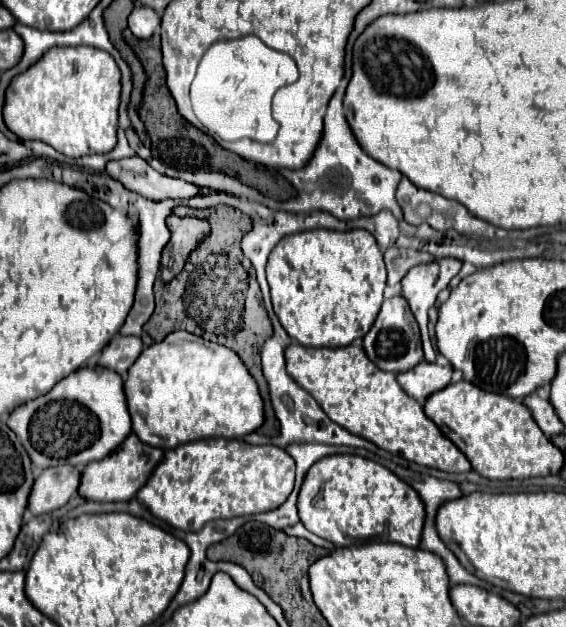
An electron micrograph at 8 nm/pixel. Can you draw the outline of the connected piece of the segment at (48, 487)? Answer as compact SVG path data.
M59 466L47 468L37 476L31 496L29 496L29 510L37 514L53 512L69 502L71 496L77 494L81 484L81 470L75 466Z

